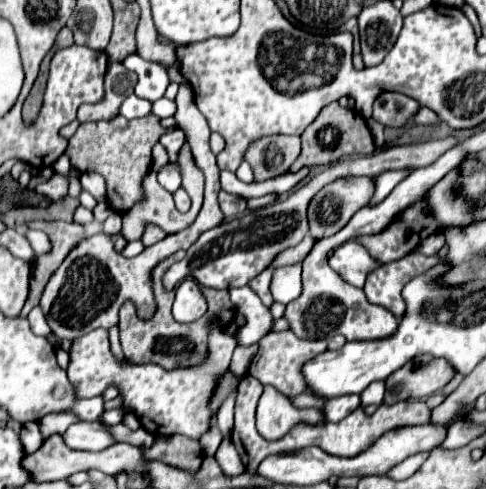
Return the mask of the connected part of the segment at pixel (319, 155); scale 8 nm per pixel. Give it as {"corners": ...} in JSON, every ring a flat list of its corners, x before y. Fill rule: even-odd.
{"corners":[[330,103,322,109,322,113,316,117,316,121,302,133,302,153,290,167,290,173,296,173,302,167,318,167,318,165,330,165,340,157,350,155,372,155,376,147,372,147,372,133,368,129,366,119,356,111,344,109,338,103]]}

